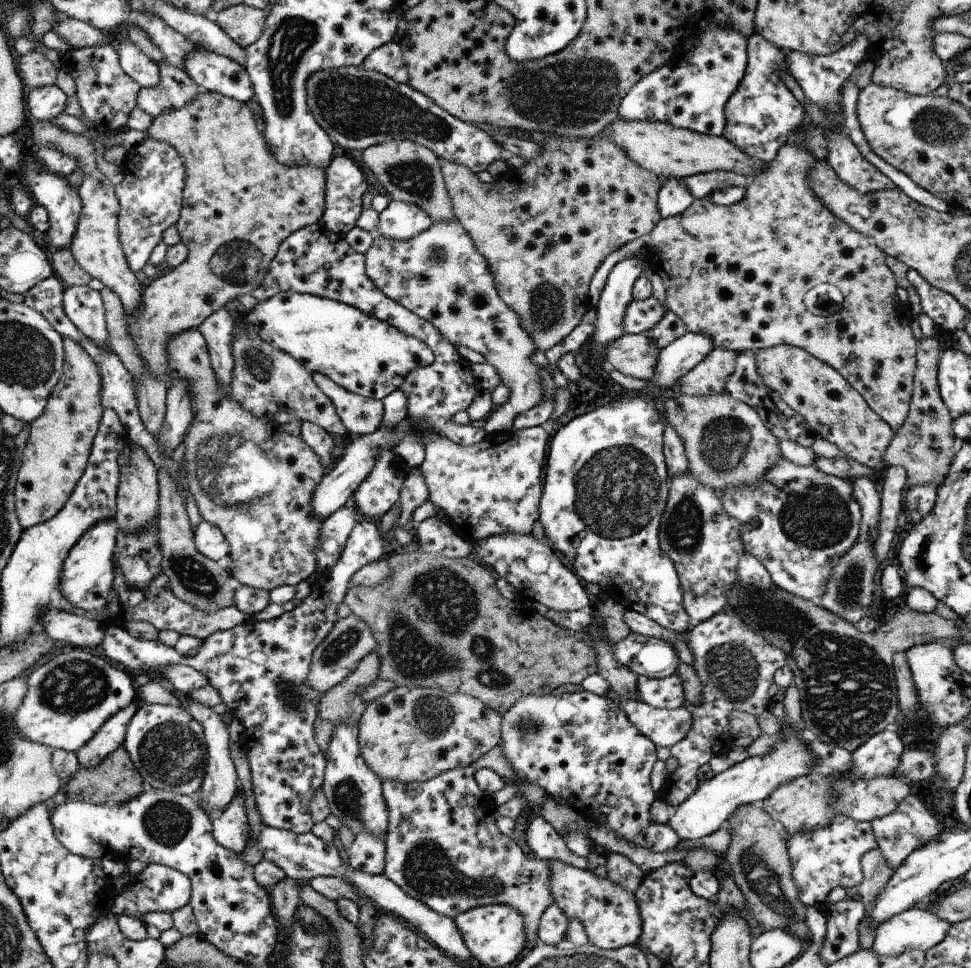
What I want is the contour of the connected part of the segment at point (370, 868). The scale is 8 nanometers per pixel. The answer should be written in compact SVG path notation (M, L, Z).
M371 832L355 834L354 842L346 849L349 865L354 870L382 875L385 871L385 848L385 840L372 836Z

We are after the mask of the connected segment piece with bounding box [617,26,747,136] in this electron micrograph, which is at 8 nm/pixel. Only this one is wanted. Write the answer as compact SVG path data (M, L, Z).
M706 28L695 33L698 38L690 50L677 52L668 64L657 68L637 82L624 96L618 108L617 120L650 121L671 124L675 127L696 131L710 136L724 132L726 102L740 84L747 67L747 36L734 28Z

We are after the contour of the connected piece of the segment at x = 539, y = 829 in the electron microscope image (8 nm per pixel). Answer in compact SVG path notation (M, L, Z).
M539 813L531 820L526 830L526 840L536 858L550 861L560 861L574 868L586 869L588 860L574 854L564 842L556 829Z

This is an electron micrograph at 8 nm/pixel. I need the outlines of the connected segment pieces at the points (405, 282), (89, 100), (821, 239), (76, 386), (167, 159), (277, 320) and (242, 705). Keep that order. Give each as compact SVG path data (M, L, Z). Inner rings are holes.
M436 220L428 230L410 240L390 240L388 236L375 235L374 244L365 256L367 275L380 292L417 314L424 322L428 321L453 345L466 346L482 354L507 386L511 397L502 406L493 407L486 424L481 427L487 434L510 431L517 416L532 410L546 398L544 384L540 382L540 366L530 360L530 356L537 351L536 344L520 324L520 316L500 298L486 259L476 250L471 236L460 222Z
M115 42L98 44L77 50L63 52L55 56L57 64L70 74L76 84L75 95L88 120L104 131L122 132L128 130L126 122L132 109L138 105L138 94L142 87L122 67Z
M785 144L780 147L776 158L768 165L764 172L760 172L754 180L749 180L744 198L732 204L724 206L714 204L709 198L694 199L694 202L676 216L670 218L661 218L656 224L654 230L647 237L647 246L649 247L647 266L660 276L664 288L666 289L665 304L668 311L674 312L688 328L689 332L704 332L714 349L726 348L736 353L742 351L757 351L778 345L788 345L804 349L818 360L829 364L835 368L849 383L853 386L866 401L866 404L874 411L885 423L888 423L894 432L904 424L910 406L910 400L913 392L913 380L917 367L917 344L916 338L910 329L911 314L908 311L907 304L904 304L896 295L897 282L893 272L886 264L886 254L871 238L865 234L856 232L842 220L838 220L812 192L808 184L808 172L812 166L817 164L816 158L802 148L801 144ZM816 284L834 284L844 296L842 310L838 313L812 314L804 304L804 294L816 286Z
M63 338L63 348L66 350L63 376L52 389L46 410L31 423L23 450L23 464L16 484L16 514L24 530L54 518L63 510L90 462L91 448L105 411L98 363L75 340Z
M147 138L127 151L120 166L124 179L116 185L120 199L120 240L127 253L128 264L138 272L148 264L150 254L166 230L180 218L183 190L186 186L186 168L180 152L166 140Z
M279 292L271 299L258 302L251 310L245 310L248 328L263 337L274 348L287 352L301 361L312 373L329 376L344 390L354 394L382 400L396 389L400 389L405 376L418 367L427 367L435 359L432 349L419 339L419 335L405 335L398 328L368 316L352 305L300 292Z
M359 518L356 526L352 528L351 535L348 536L347 546L344 547L340 560L329 572L320 574L311 581L310 594L299 600L292 610L266 621L247 617L242 624L230 630L207 636L195 656L180 656L174 647L170 648L158 639L138 640L119 623L109 623L105 627L106 636L99 648L106 658L131 676L146 672L146 674L154 674L156 679L165 682L165 679L160 677L160 668L168 664L186 664L208 678L208 684L219 692L222 704L229 708L244 728L245 740L249 743L247 758L251 768L255 806L261 822L267 827L292 830L294 833L310 833L314 830L310 800L316 794L316 790L323 786L328 760L322 754L314 734L314 724L319 719L319 706L323 695L307 684L308 675L311 674L314 652L335 627L334 622L338 620L336 606L345 600L344 594L346 594L346 588L349 588L352 575L369 565L381 562L384 557L382 548L384 548L382 532L378 528L377 521Z

